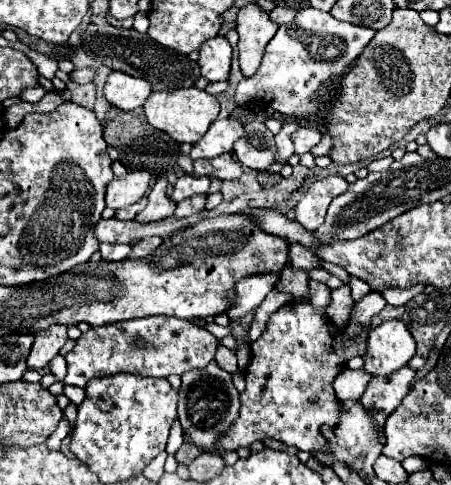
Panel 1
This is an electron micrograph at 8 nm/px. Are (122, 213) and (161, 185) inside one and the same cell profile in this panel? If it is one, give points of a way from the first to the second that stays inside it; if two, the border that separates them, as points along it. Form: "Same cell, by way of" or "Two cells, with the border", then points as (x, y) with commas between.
Two cells, with the border (135, 219), (135, 216), (139, 212), (141, 212), (141, 210), (144, 210), (145, 206), (147, 206), (147, 196)

